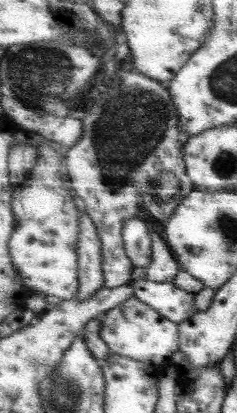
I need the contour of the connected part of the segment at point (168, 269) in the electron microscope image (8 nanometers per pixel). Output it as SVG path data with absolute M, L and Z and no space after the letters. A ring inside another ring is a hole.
M154 231L152 234L154 261L147 268L147 277L160 283L173 281L173 279L176 279L176 275L183 270L183 266L176 259L166 237L160 235L158 231Z

